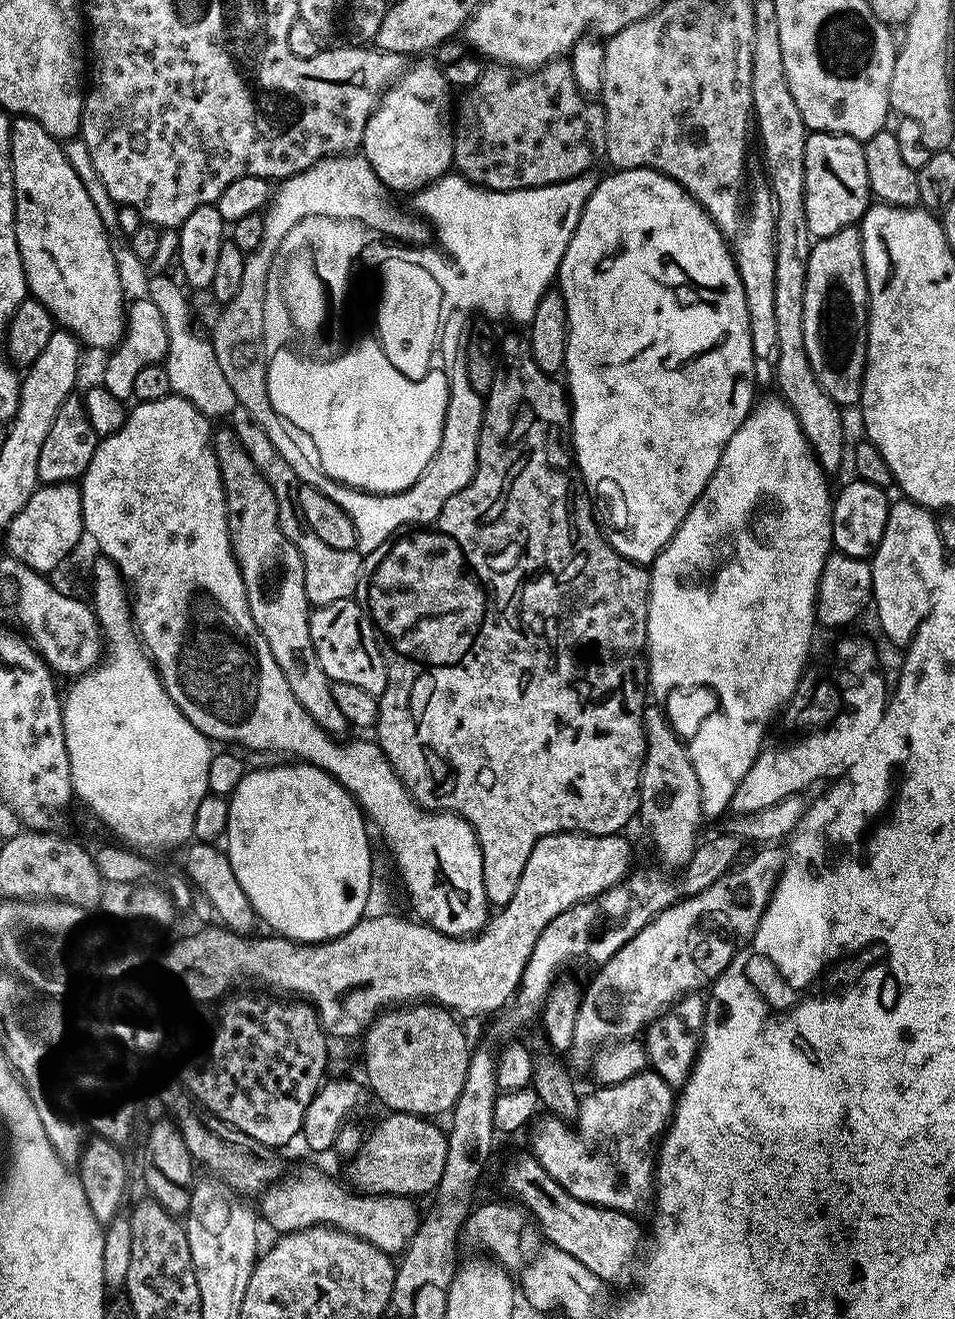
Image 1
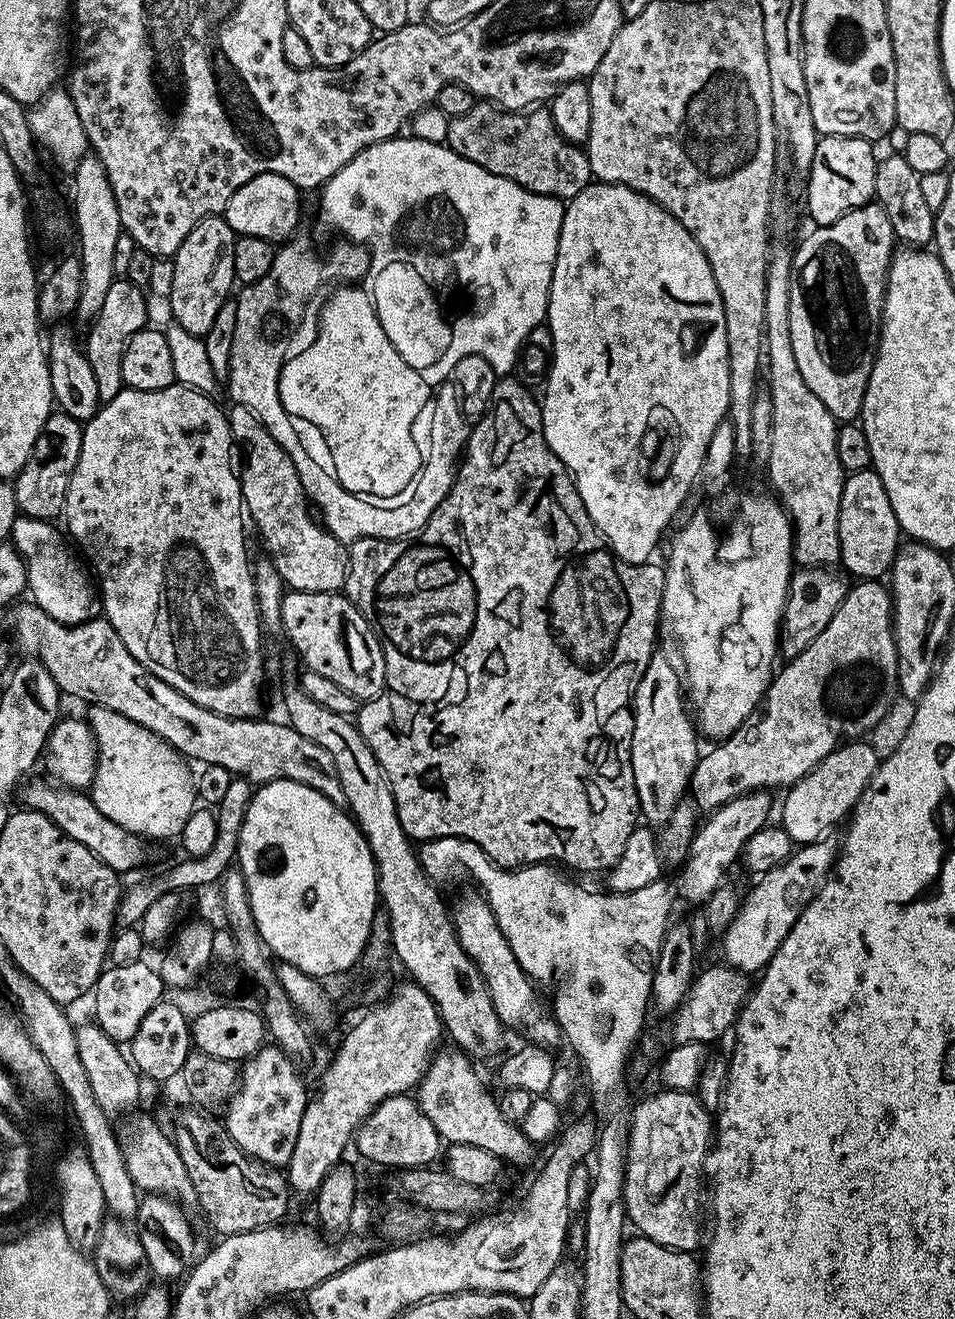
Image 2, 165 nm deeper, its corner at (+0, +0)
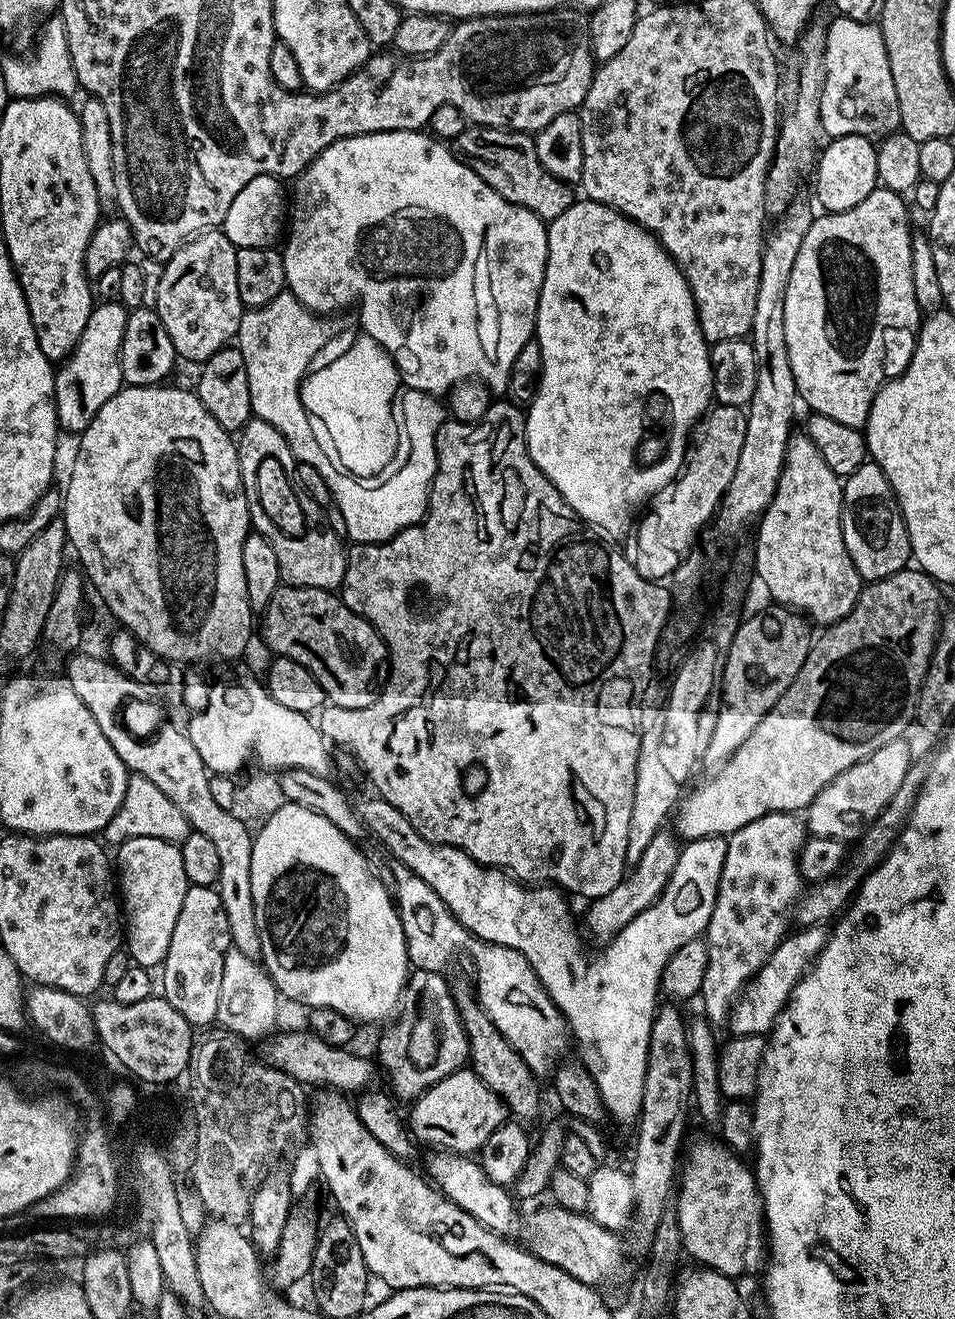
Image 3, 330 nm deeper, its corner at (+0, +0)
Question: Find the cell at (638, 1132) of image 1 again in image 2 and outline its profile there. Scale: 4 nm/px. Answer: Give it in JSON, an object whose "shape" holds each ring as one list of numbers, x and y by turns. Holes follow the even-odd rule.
{"shape":[[660,1090,657,1096,648,1096,637,1104,635,1101,628,1117,628,1146,624,1158,624,1211,631,1227,633,1224,639,1235,672,1248,675,1252,695,1253,701,1247,700,1176,702,1180,713,1144,713,1113,704,1109,695,1091]]}

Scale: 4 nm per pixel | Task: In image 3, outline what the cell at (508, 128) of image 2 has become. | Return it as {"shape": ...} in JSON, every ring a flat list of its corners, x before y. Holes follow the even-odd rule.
{"shape":[[466,126,458,138,450,142,453,154,462,161,490,190,502,194,506,202,530,210,541,220,550,222,558,218,574,203,573,189,563,180,554,178,538,162,536,141,529,133,514,132,507,128,481,128]]}

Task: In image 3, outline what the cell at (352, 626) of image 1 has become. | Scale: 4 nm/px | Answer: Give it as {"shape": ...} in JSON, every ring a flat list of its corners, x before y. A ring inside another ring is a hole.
{"shape":[[282,586,264,607,262,619,262,639,269,650,277,656,289,656,294,658,294,662,302,662,302,666,306,666,306,670,310,670,310,674,318,678,325,697,337,709,365,708,375,702,377,693,374,688,372,692,372,679,375,678,380,663,385,663,386,660,384,640,376,633,371,622,357,612,350,611,339,595,323,588]]}

